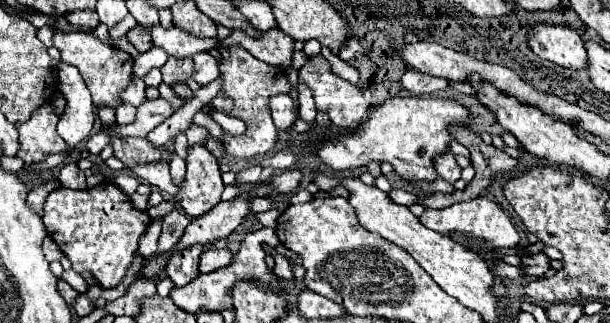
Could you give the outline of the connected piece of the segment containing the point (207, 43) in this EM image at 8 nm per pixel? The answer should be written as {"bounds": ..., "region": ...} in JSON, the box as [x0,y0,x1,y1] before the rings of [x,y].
{"bounds":[150,24,220,58],"region":[[[156,24],[154,28],[150,28],[150,34],[154,46],[162,46],[166,54],[174,58],[186,58],[194,56],[196,52],[208,52],[212,48],[220,48],[216,38],[196,38],[178,26],[164,28],[162,24]]]}

